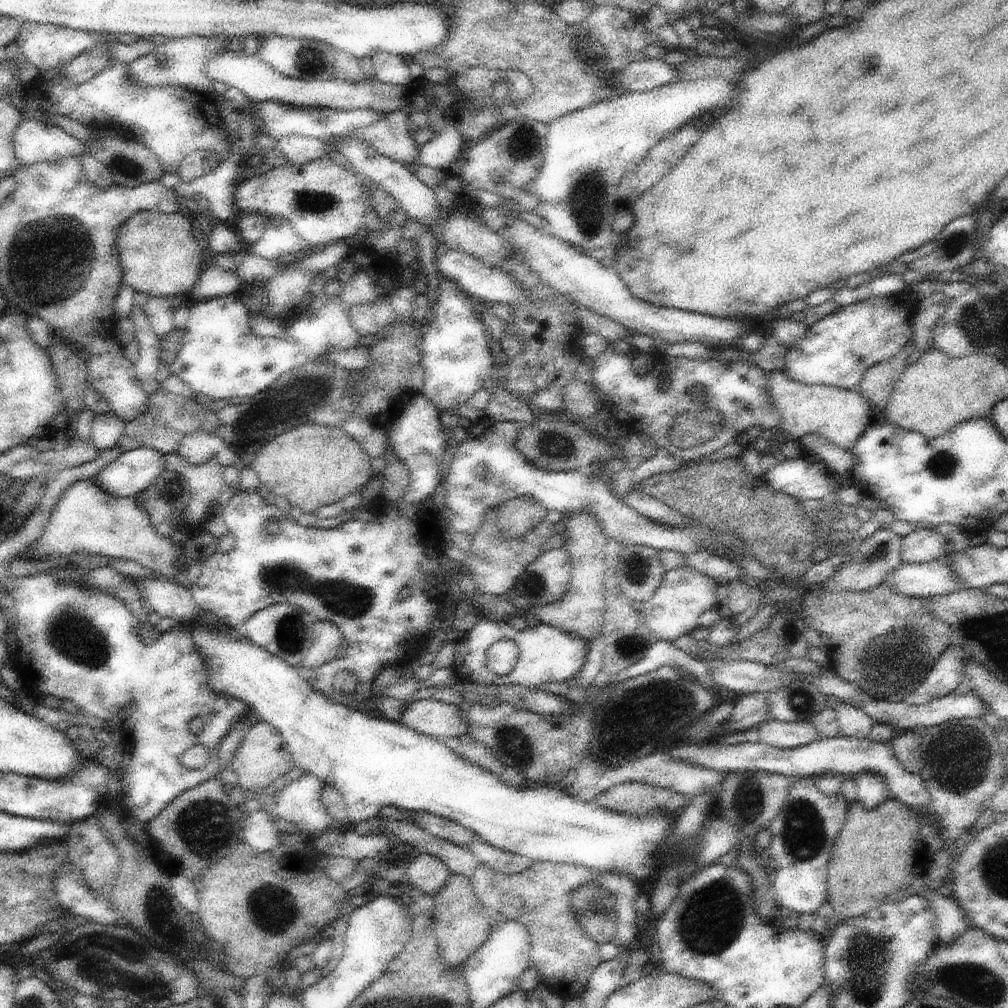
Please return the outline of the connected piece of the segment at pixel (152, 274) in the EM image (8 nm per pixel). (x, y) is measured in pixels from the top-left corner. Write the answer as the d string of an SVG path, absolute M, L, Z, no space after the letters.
M138 211L119 228L116 238L116 252L120 259L124 283L132 286L139 297L171 297L186 294L198 284L204 269L201 251L204 244L192 235L191 218L176 213L159 213L156 211Z

